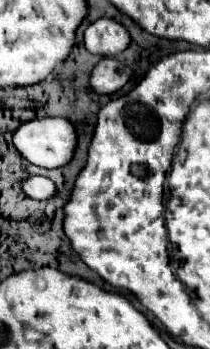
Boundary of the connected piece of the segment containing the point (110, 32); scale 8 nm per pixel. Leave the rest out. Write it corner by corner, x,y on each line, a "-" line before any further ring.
101,18
87,26
85,48
97,56
115,56
129,46
127,30
115,20

